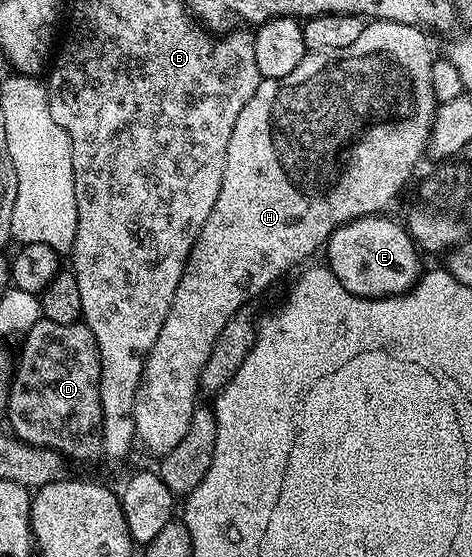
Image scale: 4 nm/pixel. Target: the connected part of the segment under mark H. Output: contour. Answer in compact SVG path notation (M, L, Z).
M372 21L370 24L364 25L361 32L361 40L356 40L353 44L349 44L349 48L333 48L332 50L326 50L325 52L308 52L304 54L301 64L297 64L297 68L293 68L293 72L289 72L289 76L284 78L265 78L262 79L257 88L257 92L253 92L253 96L249 96L249 104L245 104L245 108L241 108L241 116L237 116L237 124L233 124L233 136L229 136L229 152L225 152L225 176L221 180L221 192L217 192L217 204L213 204L213 212L209 216L209 220L205 220L205 224L201 228L201 232L197 236L197 240L193 244L191 249L191 255L187 257L187 266L183 269L183 275L181 280L177 284L177 292L173 296L173 304L169 308L169 312L165 316L165 324L161 324L161 332L157 334L157 340L153 344L153 348L149 352L149 356L145 360L145 368L143 369L143 375L139 381L139 391L135 397L135 436L138 445L143 445L145 449L152 450L155 456L162 456L168 454L173 448L177 448L177 444L181 440L181 436L185 436L185 431L189 429L189 420L193 420L193 412L197 405L197 399L195 397L201 394L199 388L199 377L201 372L205 368L205 360L209 360L209 352L213 352L213 344L217 340L217 336L221 332L221 328L225 328L225 324L229 324L229 320L234 314L240 313L244 309L243 302L251 302L258 294L263 294L275 281L278 280L282 274L290 272L294 266L302 267L310 254L315 254L324 249L328 240L331 239L331 234L339 226L345 225L347 222L353 221L355 218L365 218L368 216L379 216L384 213L383 210L399 193L403 190L403 185L411 178L411 173L415 170L415 165L418 164L422 158L425 158L427 154L427 144L431 140L431 129L435 123L435 115L437 111L437 103L435 100L435 93L433 92L433 72L431 66L436 60L436 55L431 54L431 46L427 43L428 35L424 33L418 26L406 26L405 24L397 24L396 22L377 22Z

